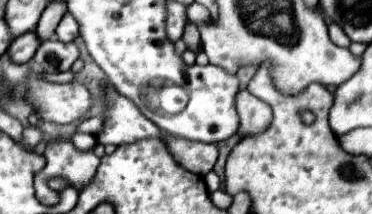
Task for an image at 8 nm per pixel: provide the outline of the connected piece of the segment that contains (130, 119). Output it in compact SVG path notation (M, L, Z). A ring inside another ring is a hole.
M108 88L106 100L108 100L108 118L106 118L104 130L96 136L98 144L120 146L136 140L146 140L146 138L162 140L160 128L152 124L136 108L136 104L132 104L132 100L116 94L114 88Z

